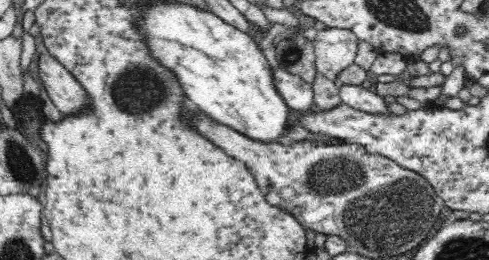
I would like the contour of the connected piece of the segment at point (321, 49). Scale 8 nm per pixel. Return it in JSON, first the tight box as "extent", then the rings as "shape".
{"extent":[313,26,358,83],"shape":[[[332,26],[318,31],[313,40],[317,72],[337,83],[340,72],[355,62],[358,41],[347,28]]]}

